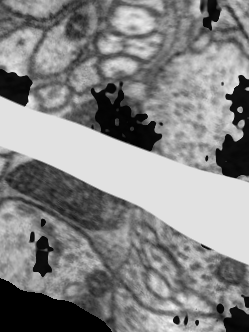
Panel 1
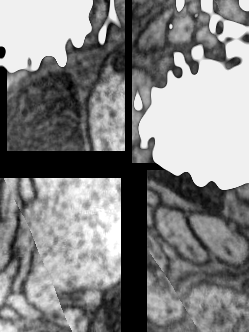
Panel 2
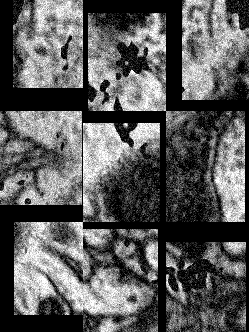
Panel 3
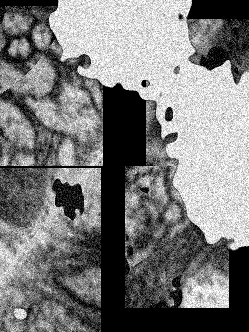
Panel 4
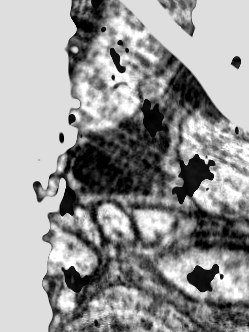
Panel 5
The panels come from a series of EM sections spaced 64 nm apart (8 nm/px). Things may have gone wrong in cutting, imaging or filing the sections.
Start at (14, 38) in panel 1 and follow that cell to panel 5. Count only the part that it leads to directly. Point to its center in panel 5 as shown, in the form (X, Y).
(59, 254)

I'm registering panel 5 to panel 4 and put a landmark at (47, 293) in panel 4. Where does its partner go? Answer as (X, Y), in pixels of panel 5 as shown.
(164, 294)

